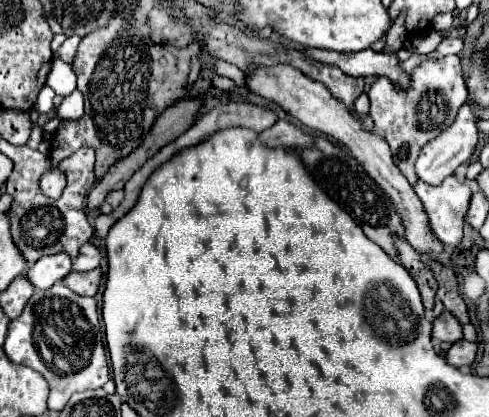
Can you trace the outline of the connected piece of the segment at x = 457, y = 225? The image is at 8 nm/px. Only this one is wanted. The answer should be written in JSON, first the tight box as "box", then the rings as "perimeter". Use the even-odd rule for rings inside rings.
{"box":[414,175,472,247],"perimeter":[[[450,175],[438,187],[416,181],[414,191],[430,217],[430,225],[436,237],[446,247],[458,247],[462,239],[464,217],[472,197],[472,189],[468,187],[468,183],[460,181],[456,175]]]}

